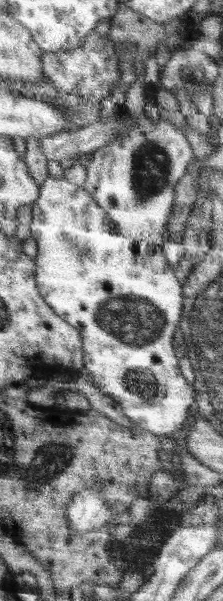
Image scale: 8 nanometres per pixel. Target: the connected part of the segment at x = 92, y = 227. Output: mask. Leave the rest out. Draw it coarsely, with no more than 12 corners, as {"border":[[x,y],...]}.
{"border":[[84,187],[33,207],[38,282],[140,428],[184,427],[184,281]]}

